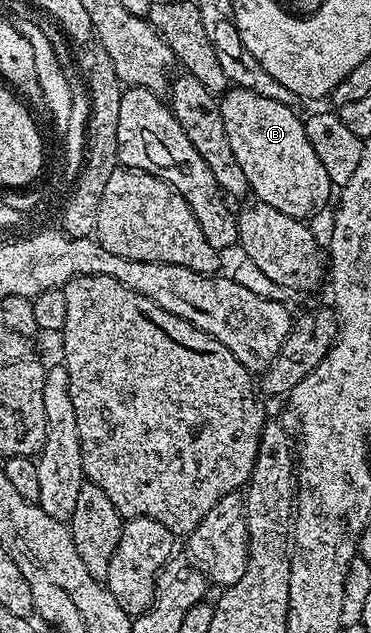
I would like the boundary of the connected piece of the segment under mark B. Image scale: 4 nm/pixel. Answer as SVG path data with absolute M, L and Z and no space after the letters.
M230 87L220 101L231 154L247 174L250 193L260 203L275 206L275 210L296 220L308 221L309 216L323 211L335 189L311 142L307 142L302 117L297 117L290 105L242 88Z

